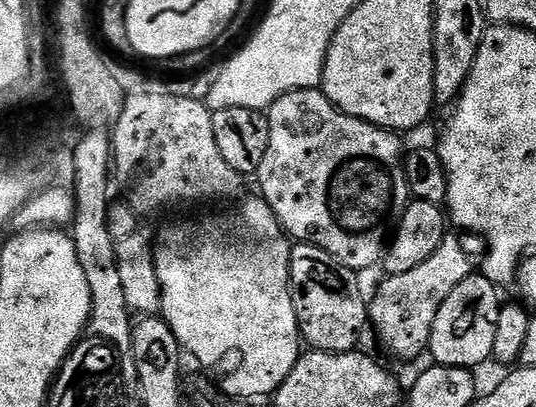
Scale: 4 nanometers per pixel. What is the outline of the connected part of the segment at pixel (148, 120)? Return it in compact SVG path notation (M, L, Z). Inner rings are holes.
M183 92L175 95L165 96L127 96L121 116L116 120L113 131L110 133L111 153L113 155L113 174L123 185L122 197L135 210L139 216L144 214L155 214L158 210L167 210L170 206L187 206L190 202L227 202L230 198L238 199L240 197L239 189L245 182L244 175L238 174L221 156L221 151L217 149L217 140L213 137L213 120L211 119L212 111L209 109L206 101L195 98L186 98Z

